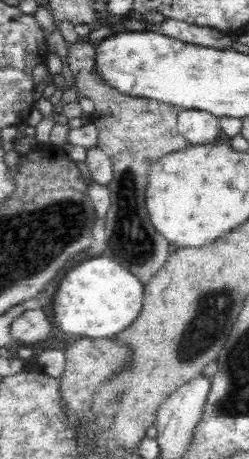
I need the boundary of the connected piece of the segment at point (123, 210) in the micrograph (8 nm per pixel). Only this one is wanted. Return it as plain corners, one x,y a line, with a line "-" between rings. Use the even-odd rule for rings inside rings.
74,44
68,46
70,56
68,56
68,66
74,74
76,86
78,86
78,96
82,100
92,100
96,110
90,116
90,122
96,124
100,136
98,136
98,148
108,154
108,158
112,160
112,168
114,168
114,176
108,184
110,190
110,210
106,214
106,226
104,226
104,256
112,258
114,262
118,262
120,266
124,266
124,270
132,272
136,278
140,278
142,284
148,284
150,278
154,278
158,274
158,270
168,262
168,240
164,240
152,226
148,212
146,212
146,188
148,188
148,176
152,170
152,164
160,162
160,158
164,158
166,154
174,154
180,150
186,150
190,144
188,140
180,134
178,130
178,114
182,112
182,108
178,106
166,106
154,100
146,100
146,98
128,98
124,94
112,92
104,80
100,80
100,76
94,72
94,44

